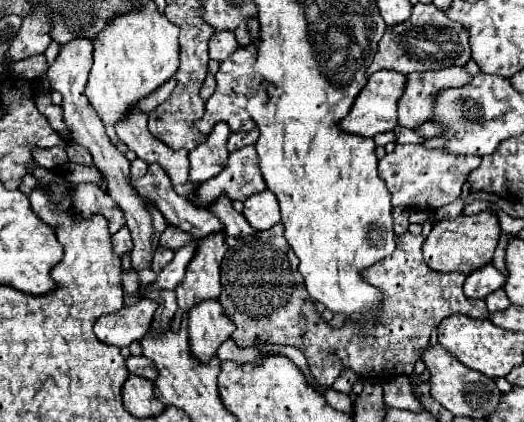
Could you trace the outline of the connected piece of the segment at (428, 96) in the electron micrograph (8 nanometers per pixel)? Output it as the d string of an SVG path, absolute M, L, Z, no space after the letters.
M448 67L444 71L422 71L408 75L406 91L398 103L398 125L416 129L432 121L434 99L450 87L464 87L472 81L464 67Z

